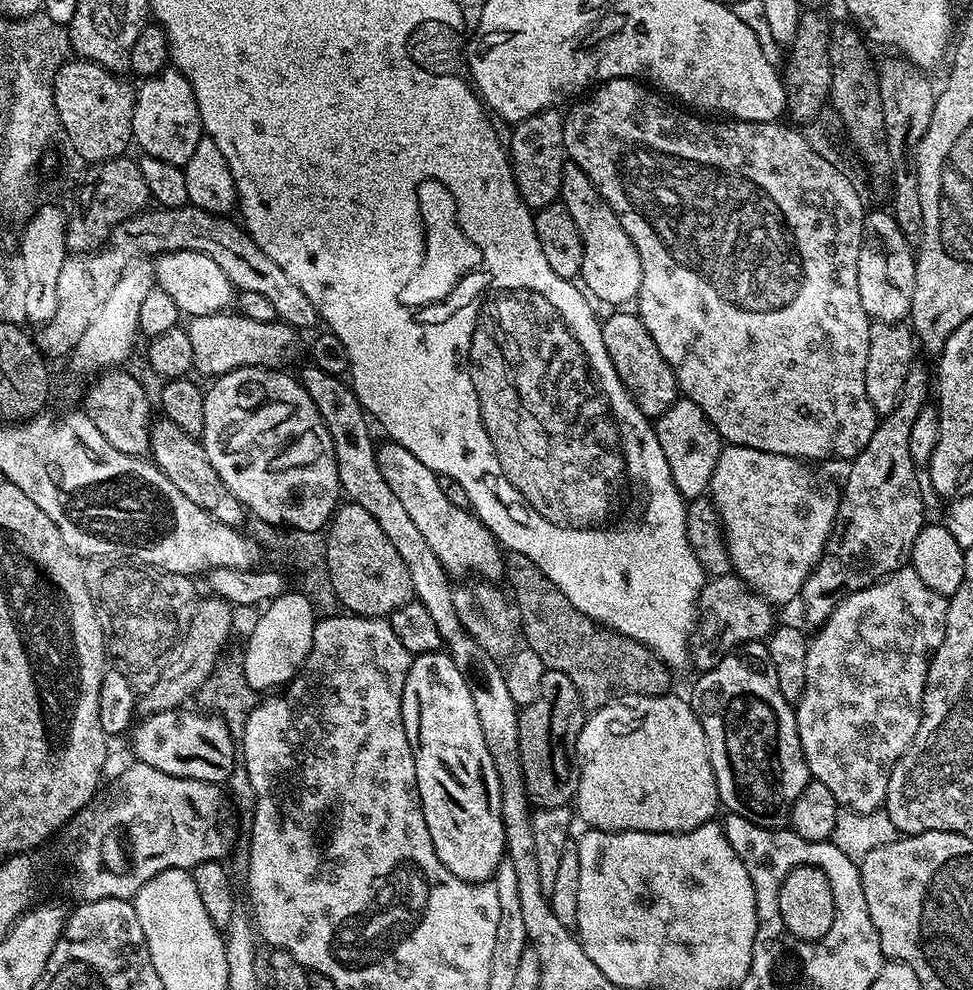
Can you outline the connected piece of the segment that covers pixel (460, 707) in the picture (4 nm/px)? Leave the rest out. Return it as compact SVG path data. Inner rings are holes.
M439 650L417 655L406 674L406 686L402 686L402 726L406 726L406 738L410 742L414 754L416 785L420 795L422 814L426 818L426 826L430 830L430 842L434 842L434 850L438 854L438 858L444 863L446 870L450 870L450 874L454 874L471 884L482 884L491 881L495 877L498 866L506 858L506 853L504 850L504 827L502 826L498 770L494 770L494 758L486 746L486 738L482 734L482 726L478 722L478 710L474 710L472 684L468 679L469 677L461 672L460 667L452 661L447 651Z

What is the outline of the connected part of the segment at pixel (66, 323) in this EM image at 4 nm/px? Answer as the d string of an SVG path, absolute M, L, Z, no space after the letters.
M189 203L180 208L160 206L155 210L157 212L152 212L153 210L140 212L116 226L104 247L98 248L94 252L72 254L65 259L62 270L58 274L58 310L54 310L54 318L50 318L46 323L39 325L37 332L40 333L35 333L34 336L37 348L45 357L64 355L64 357L67 357L75 352L82 334L86 334L87 328L90 327L90 318L94 318L94 314L98 314L102 302L106 302L110 290L114 290L118 278L122 278L126 266L130 266L134 260L155 258L165 252L190 250L214 258L214 262L218 262L218 267L222 269L222 274L226 274L226 278L230 278L233 289L240 292L251 290L254 294L264 295L274 306L277 317L297 330L312 328L315 324L321 323L314 302L310 302L310 298L306 298L306 294L302 294L301 288L286 275L286 270L282 270L282 266L278 266L278 262L274 262L274 258L269 258L266 255L266 250L262 250L262 246L258 246L258 242L254 242L251 234L241 227L237 221L236 225L234 221L228 220L232 218L227 215L207 212L201 208L195 208L194 205Z

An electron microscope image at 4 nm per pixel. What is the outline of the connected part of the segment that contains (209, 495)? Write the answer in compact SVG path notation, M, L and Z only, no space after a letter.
M160 418L152 425L148 448L156 467L162 470L162 474L166 474L166 478L170 478L170 482L174 482L174 486L178 486L178 490L182 490L182 494L186 494L186 498L190 498L190 502L194 502L194 506L198 506L203 512L209 512L215 520L226 526L238 529L245 527L246 509L244 504L238 502L238 498L234 498L234 494L230 494L230 490L226 490L226 486L222 482L222 478L218 478L214 466L210 466L204 453L204 445L197 437L178 430L178 426L174 426L174 422Z

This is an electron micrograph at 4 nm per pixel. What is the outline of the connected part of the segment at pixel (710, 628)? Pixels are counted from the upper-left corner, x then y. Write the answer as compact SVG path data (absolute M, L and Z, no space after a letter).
M721 574L711 577L700 591L700 599L696 601L696 626L690 641L691 663L697 664L697 669L707 670L729 652L763 641L774 627L772 612L773 605L757 596L739 576Z

